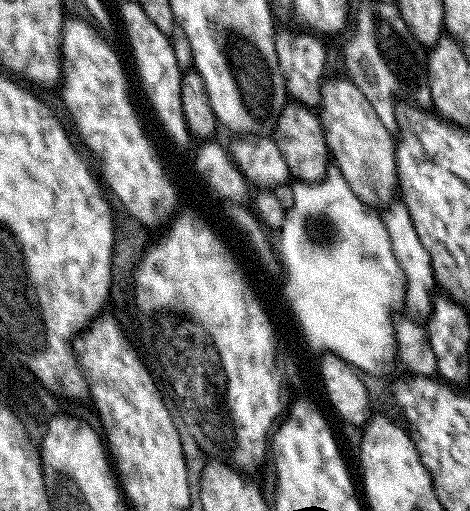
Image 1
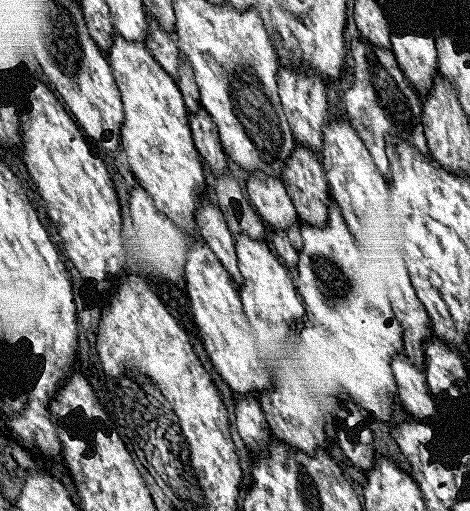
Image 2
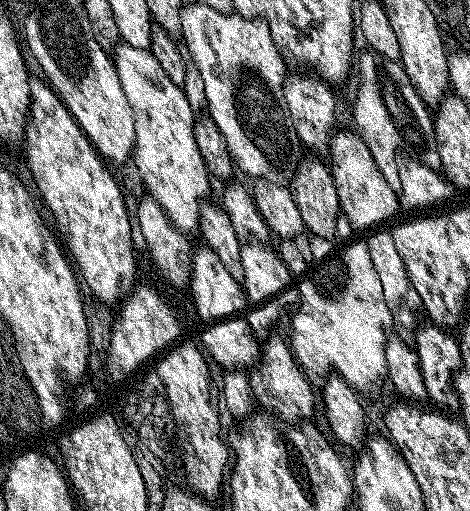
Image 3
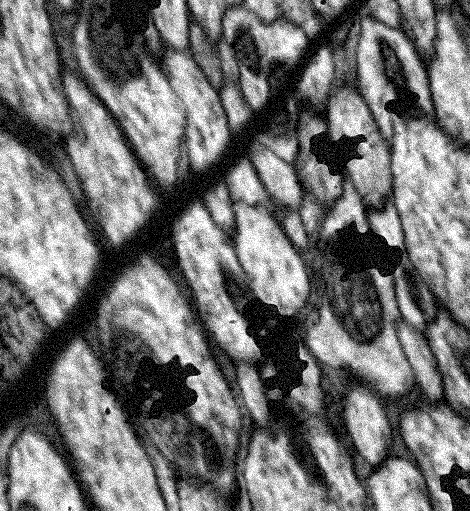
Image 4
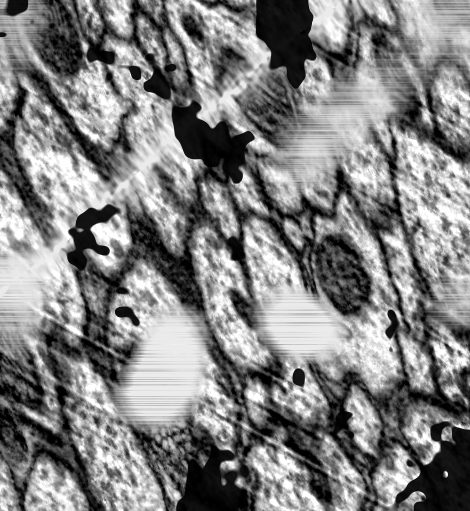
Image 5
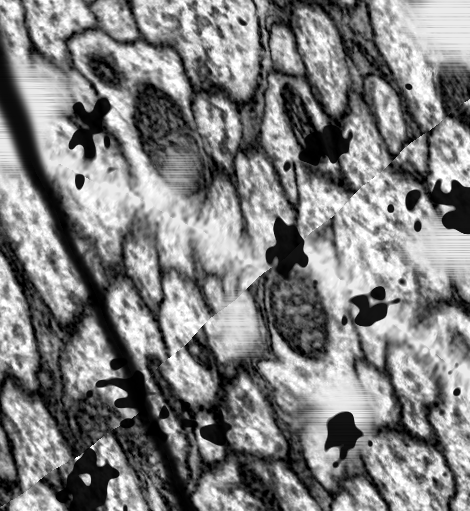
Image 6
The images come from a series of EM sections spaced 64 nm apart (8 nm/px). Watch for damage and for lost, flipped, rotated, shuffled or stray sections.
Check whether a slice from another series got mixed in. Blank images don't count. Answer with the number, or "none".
none

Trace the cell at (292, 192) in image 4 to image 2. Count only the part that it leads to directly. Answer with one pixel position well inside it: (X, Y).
(267, 194)

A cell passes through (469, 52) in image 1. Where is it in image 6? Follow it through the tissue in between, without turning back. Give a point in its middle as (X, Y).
(379, 93)

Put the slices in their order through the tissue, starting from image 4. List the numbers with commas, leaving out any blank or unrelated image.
4, 6, 5, 3, 2, 1

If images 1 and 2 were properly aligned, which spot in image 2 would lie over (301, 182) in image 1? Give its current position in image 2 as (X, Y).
(307, 229)

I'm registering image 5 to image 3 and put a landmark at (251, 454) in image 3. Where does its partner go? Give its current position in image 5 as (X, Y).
(272, 473)

